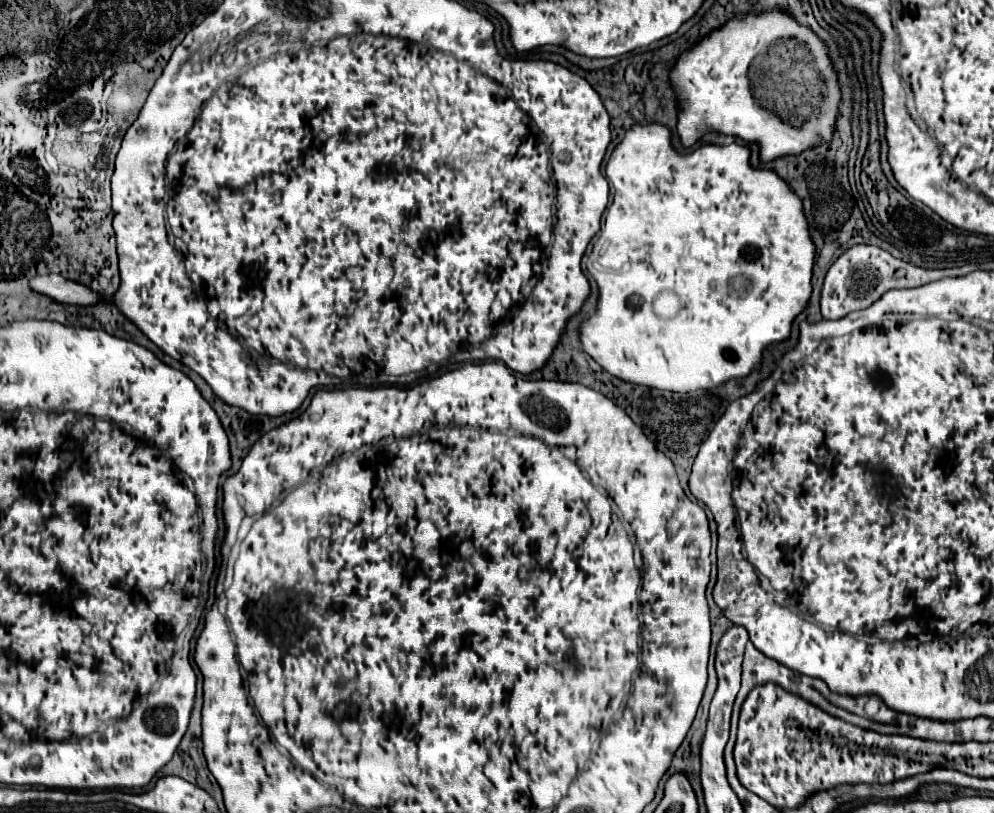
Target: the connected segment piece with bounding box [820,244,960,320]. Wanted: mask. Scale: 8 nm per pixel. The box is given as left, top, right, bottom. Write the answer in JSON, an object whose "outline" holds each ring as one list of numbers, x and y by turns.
{"outline":[[852,246,848,248,836,262,830,266,824,288,822,288,822,316,824,320,840,320,848,316,850,312,866,310,874,302,878,302,888,290,894,290,896,286,924,286,926,282,936,282,940,278,948,276,960,276,960,268,952,270,926,270,912,266,904,260,892,258,888,252,884,252,878,246]]}

